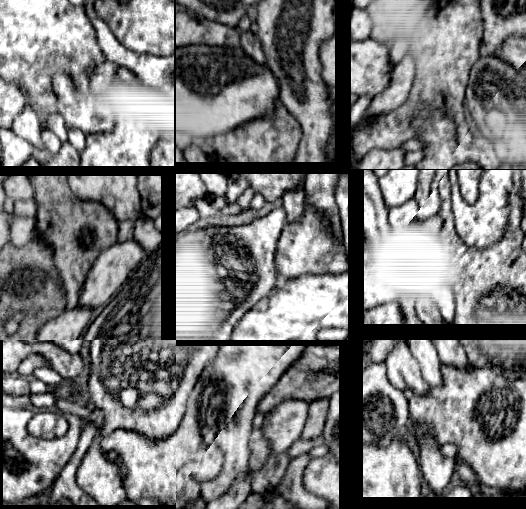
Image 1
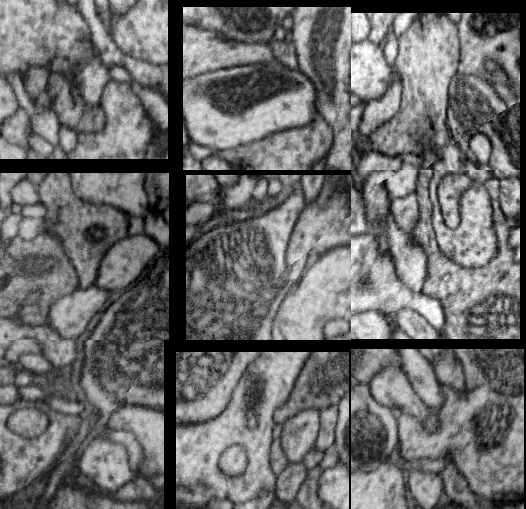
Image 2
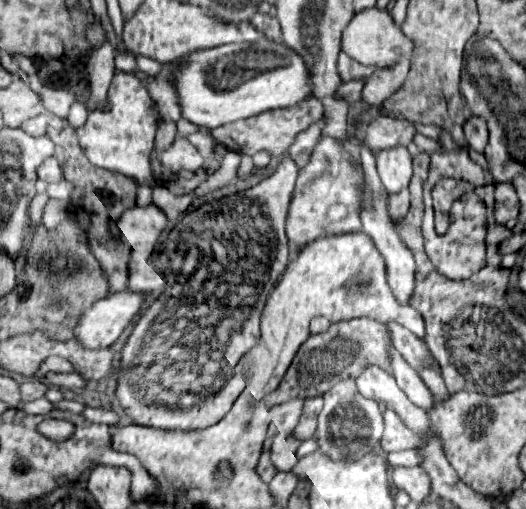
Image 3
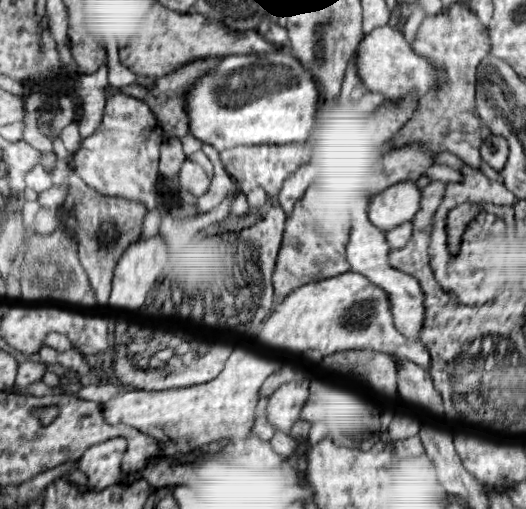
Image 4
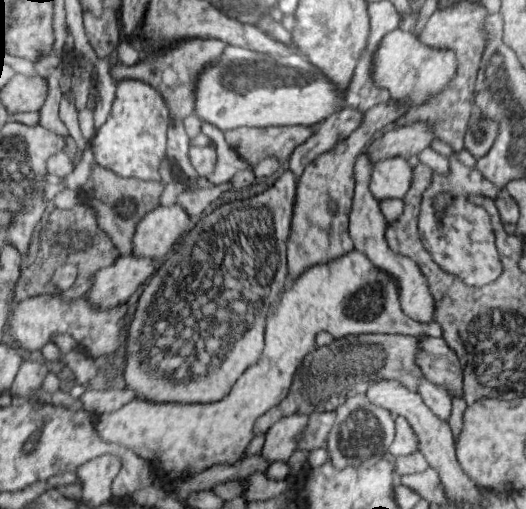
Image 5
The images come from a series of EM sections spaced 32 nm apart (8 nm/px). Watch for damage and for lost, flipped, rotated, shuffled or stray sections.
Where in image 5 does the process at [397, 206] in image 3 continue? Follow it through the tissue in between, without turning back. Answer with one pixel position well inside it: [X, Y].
[392, 209]

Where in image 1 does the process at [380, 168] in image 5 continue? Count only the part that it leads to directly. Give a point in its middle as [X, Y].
[399, 185]

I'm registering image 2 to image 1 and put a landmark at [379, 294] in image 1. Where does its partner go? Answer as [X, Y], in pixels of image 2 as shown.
[354, 302]

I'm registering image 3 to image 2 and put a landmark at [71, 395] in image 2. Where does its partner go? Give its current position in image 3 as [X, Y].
[99, 406]

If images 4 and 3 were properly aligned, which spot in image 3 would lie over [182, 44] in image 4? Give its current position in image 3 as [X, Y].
[180, 31]

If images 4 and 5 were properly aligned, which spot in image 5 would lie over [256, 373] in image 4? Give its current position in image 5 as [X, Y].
[260, 402]

